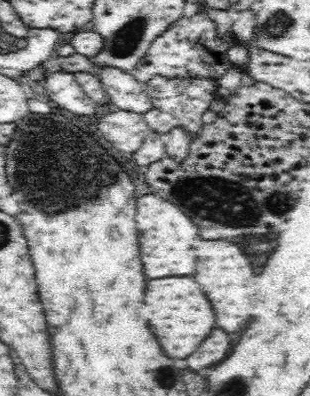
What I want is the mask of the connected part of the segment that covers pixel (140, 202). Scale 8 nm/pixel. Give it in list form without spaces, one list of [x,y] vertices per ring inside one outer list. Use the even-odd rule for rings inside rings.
[[[153,191],[134,195],[133,225],[138,243],[138,261],[144,277],[166,277],[166,275],[188,275],[190,261],[194,261],[194,249],[202,241],[194,233],[194,224],[176,206],[156,195]]]

